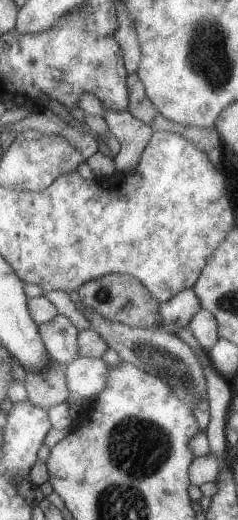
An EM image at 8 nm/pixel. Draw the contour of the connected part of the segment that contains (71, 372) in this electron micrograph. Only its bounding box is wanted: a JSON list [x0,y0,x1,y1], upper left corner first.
[65,357,109,400]

